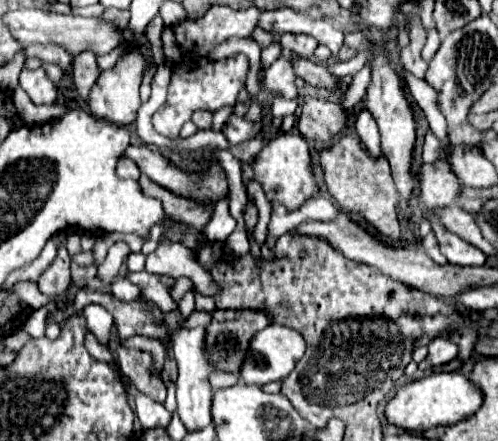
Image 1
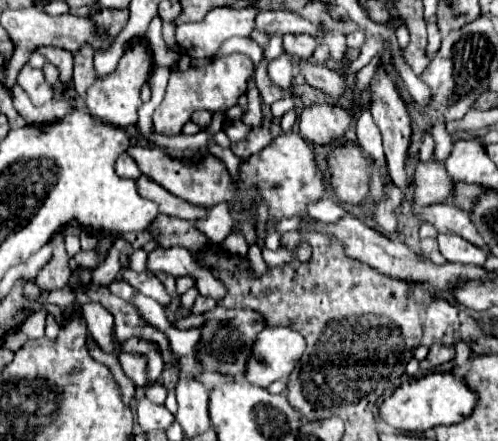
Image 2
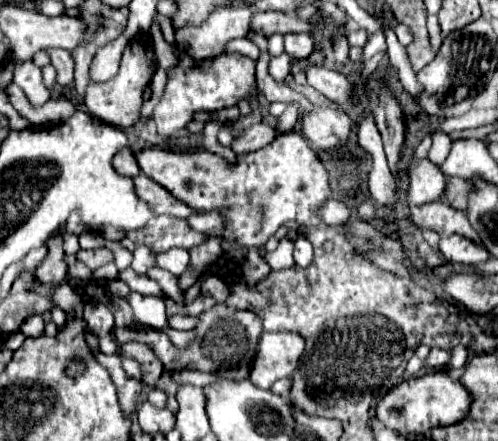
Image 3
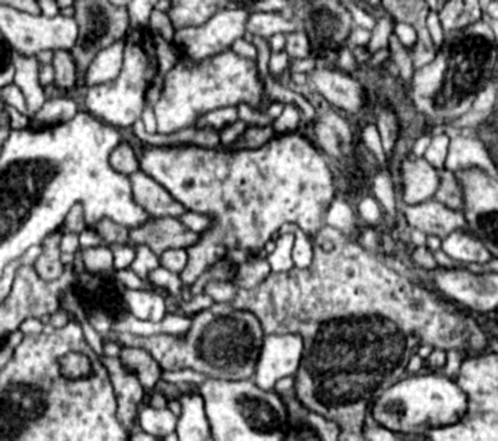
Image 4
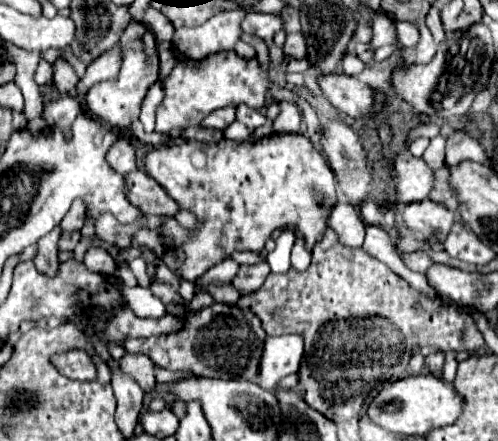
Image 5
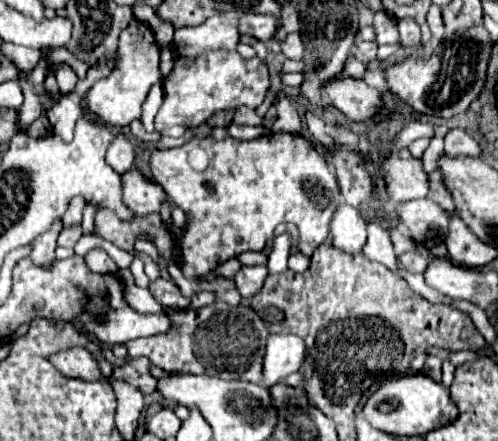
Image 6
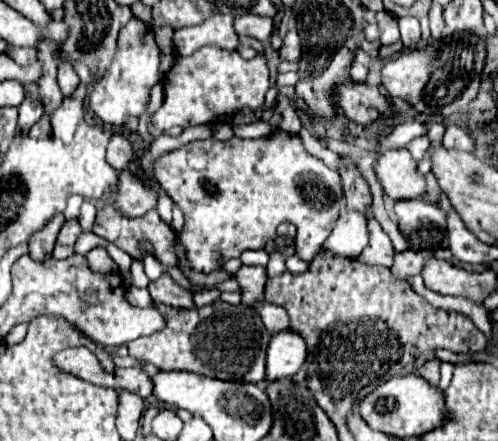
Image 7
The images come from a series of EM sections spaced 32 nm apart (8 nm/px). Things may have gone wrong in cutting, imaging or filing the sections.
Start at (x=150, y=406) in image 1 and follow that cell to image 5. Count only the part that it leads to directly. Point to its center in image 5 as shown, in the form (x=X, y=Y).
(x=162, y=424)

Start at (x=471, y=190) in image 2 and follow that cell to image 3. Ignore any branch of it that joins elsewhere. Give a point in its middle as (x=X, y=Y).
(x=457, y=192)

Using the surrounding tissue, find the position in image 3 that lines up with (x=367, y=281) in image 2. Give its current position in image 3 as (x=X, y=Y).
(x=367, y=281)

